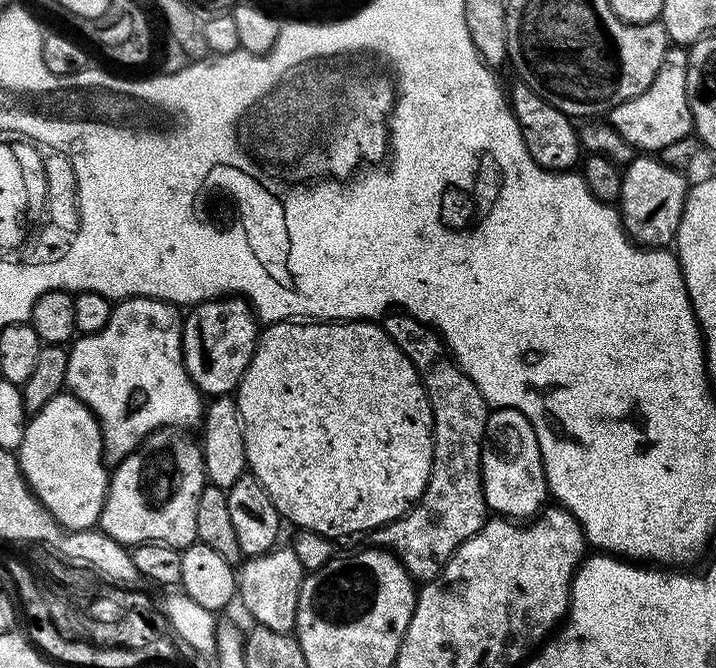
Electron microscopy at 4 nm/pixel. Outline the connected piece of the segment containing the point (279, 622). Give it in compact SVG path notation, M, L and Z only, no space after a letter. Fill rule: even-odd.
M277 546L272 551L261 556L247 557L239 565L236 577L236 590L239 603L244 603L244 608L253 616L255 623L262 628L291 633L296 626L296 611L298 610L298 594L302 590L302 582L306 575L306 569L302 562L298 562L298 554L290 546Z

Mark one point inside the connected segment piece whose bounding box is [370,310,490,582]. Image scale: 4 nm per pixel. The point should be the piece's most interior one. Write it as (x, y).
(452, 509)

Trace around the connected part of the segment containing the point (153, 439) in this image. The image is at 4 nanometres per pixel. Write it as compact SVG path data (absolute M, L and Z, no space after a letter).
M180 430L151 432L140 447L115 465L98 525L109 541L120 546L158 542L181 550L197 543L194 517L206 477L200 445L188 436Z

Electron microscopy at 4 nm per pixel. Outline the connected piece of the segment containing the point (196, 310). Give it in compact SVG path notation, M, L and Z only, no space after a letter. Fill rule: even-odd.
M243 298L203 300L189 312L192 313L185 315L182 323L184 365L190 378L205 397L235 393L256 349L258 321L255 312Z

